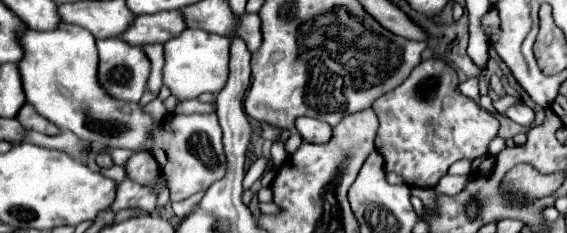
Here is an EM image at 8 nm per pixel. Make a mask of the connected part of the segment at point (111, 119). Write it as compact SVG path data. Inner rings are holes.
M61 24L57 30L51 32L35 32L29 30L21 36L21 44L25 48L25 58L19 62L19 70L23 76L23 88L27 94L27 102L35 106L35 110L57 124L61 130L71 130L83 142L91 142L97 146L107 148L127 148L133 152L149 152L155 160L159 170L167 176L171 202L185 200L201 190L207 190L213 182L221 180L227 170L227 158L223 152L223 134L217 120L217 114L169 114L167 122L153 122L153 116L145 112L141 104L127 104L123 100L115 100L109 96L97 78L99 54L95 48L95 38L91 32L73 26Z

